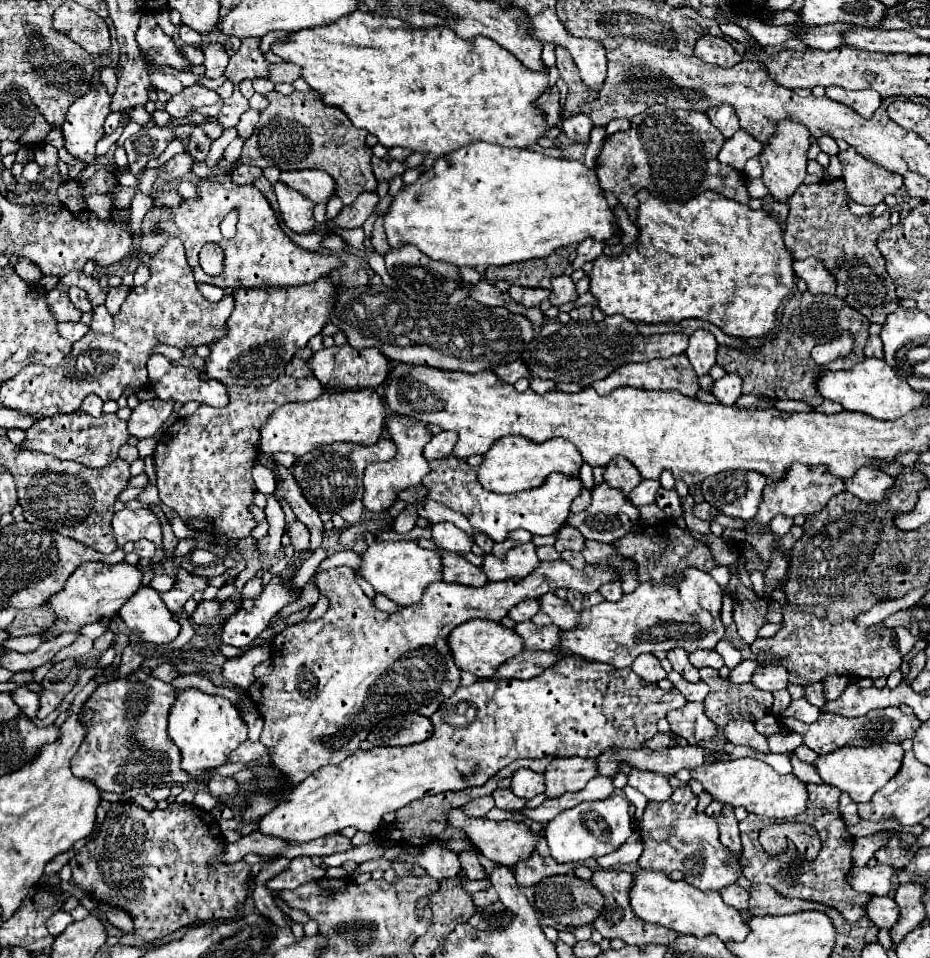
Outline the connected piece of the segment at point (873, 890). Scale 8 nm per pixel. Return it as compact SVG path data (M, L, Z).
M890 866L852 868L846 874L846 882L858 892L866 892L870 896L886 896L888 890L890 890L892 872L894 870Z

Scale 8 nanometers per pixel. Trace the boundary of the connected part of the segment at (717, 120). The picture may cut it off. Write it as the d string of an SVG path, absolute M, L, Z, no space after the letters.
M718 104L714 108L710 108L710 112L706 112L708 118L712 120L712 124L726 136L734 136L736 130L740 130L738 126L738 116L734 112L734 108L730 108L730 104Z

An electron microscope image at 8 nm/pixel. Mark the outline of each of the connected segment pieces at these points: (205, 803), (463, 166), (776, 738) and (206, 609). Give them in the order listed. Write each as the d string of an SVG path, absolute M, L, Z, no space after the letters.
M198 790L192 804L202 808L204 812L210 812L216 806L217 800L209 792Z
M488 142L466 144L440 158L430 170L422 172L412 186L404 186L394 196L384 228L392 248L396 244L416 244L424 254L454 266L504 266L532 258L546 258L556 248L580 244L584 238L604 242L612 234L622 234L618 218L604 198L598 174L580 160L552 158L524 148L504 148Z
M776 733L767 738L768 746L770 746L770 752L780 754L790 754L792 750L796 750L802 740L796 733L781 734Z
M216 598L214 600L202 600L202 602L198 602L196 612L192 614L194 624L198 624L198 626L210 626L210 628L222 626L226 622L226 618L220 616L222 606L224 606L224 602L216 600Z

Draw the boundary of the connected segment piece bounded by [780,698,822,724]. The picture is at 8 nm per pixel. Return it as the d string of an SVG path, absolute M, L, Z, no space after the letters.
M798 698L798 700L792 700L792 704L780 716L794 716L796 720L812 724L818 720L820 714L822 714L820 708L814 708L806 698Z

